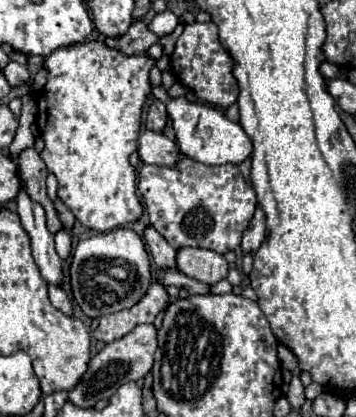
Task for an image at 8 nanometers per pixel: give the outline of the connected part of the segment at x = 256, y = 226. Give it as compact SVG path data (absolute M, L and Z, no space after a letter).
M256 207L256 213L250 219L250 225L242 237L242 245L240 245L242 251L244 253L256 251L260 247L260 243L264 241L264 235L266 235L266 217L264 217L264 211L260 207Z

